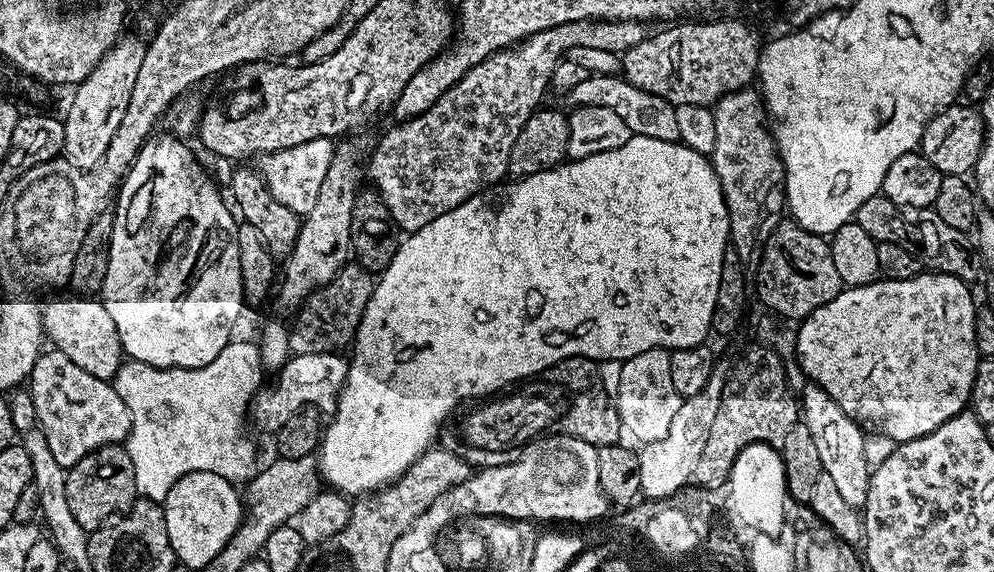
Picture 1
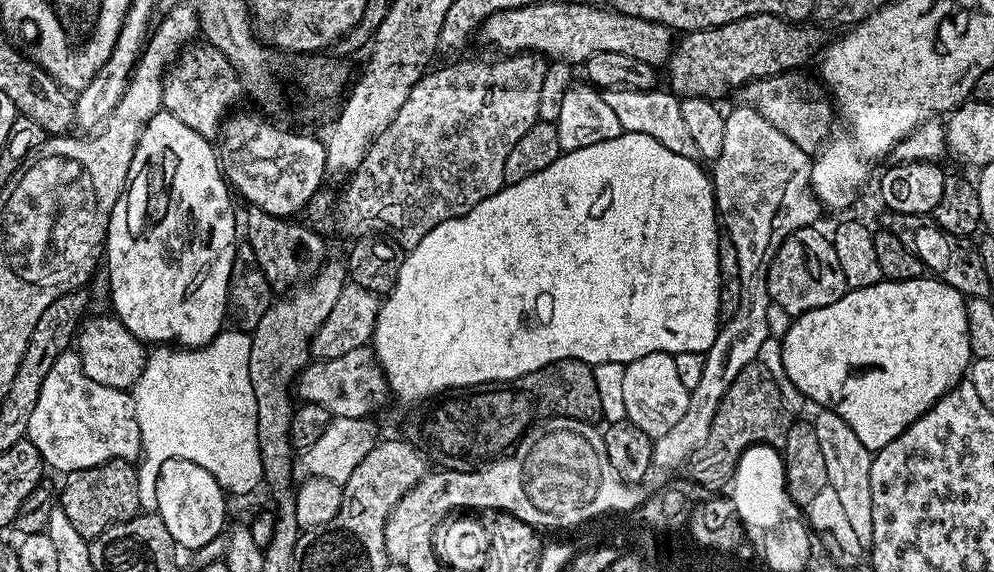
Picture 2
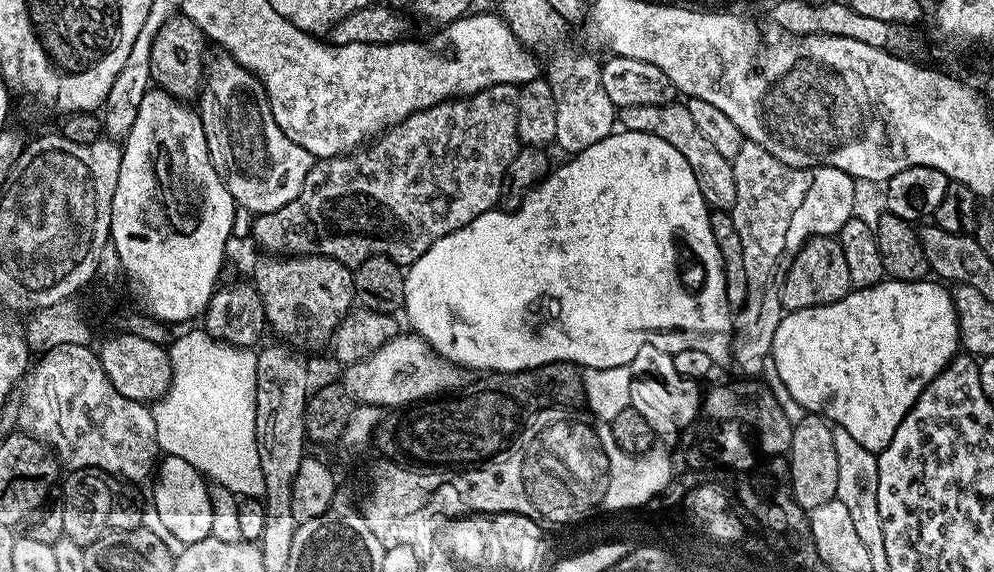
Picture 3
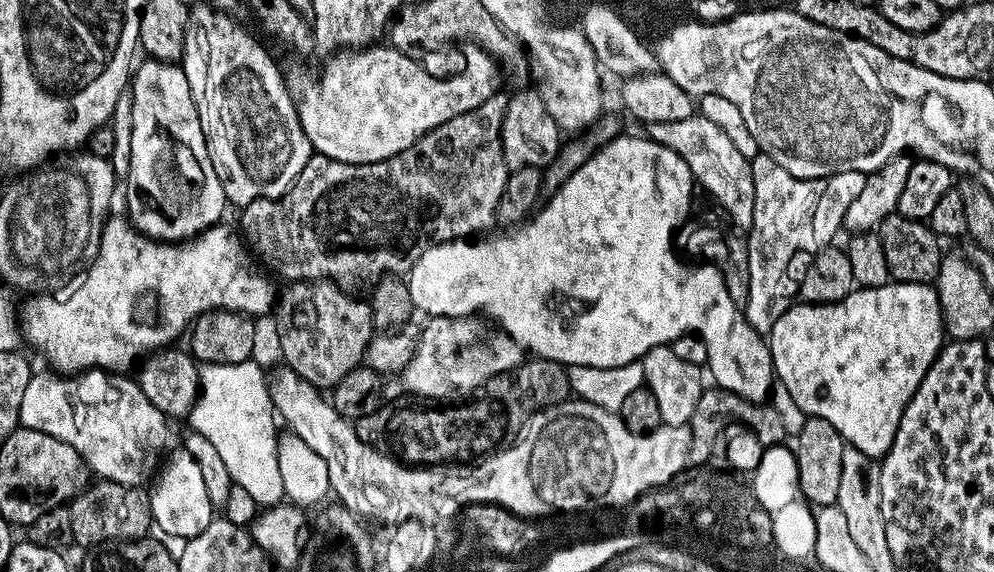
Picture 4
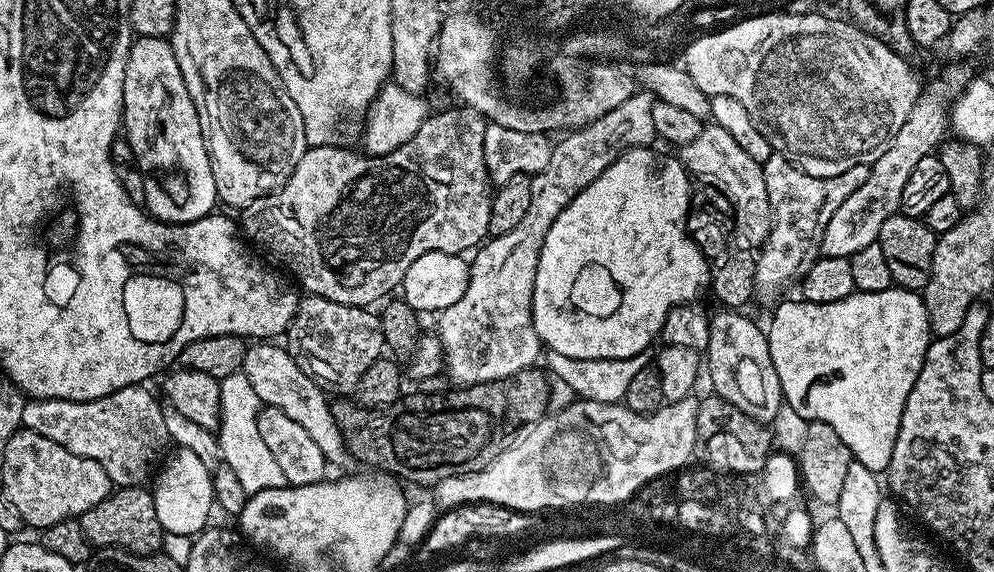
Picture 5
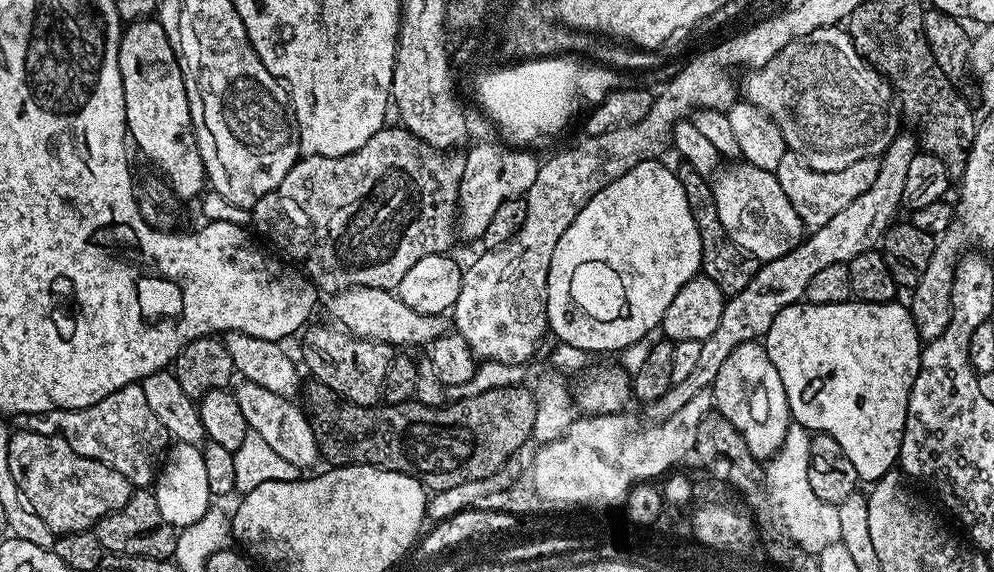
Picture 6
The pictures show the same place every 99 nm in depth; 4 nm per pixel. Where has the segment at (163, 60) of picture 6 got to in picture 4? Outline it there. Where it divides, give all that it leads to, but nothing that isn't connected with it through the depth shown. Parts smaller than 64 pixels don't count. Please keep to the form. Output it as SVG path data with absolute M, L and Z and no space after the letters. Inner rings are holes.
M144 58L135 65L134 71L130 76L130 93L133 100L133 137L130 141L130 172L127 178L127 187L132 189L128 192L128 212L126 211L126 219L137 228L143 236L149 236L151 240L163 240L165 242L183 242L190 240L194 236L206 231L213 224L221 223L220 216L226 209L226 201L224 199L224 191L222 190L222 182L218 182L218 174L214 174L214 166L208 157L206 150L206 138L202 130L202 122L198 118L198 110L196 103L192 97L190 90L190 82L186 78L183 67L179 63L171 64L170 62L162 62L161 60L153 60Z

